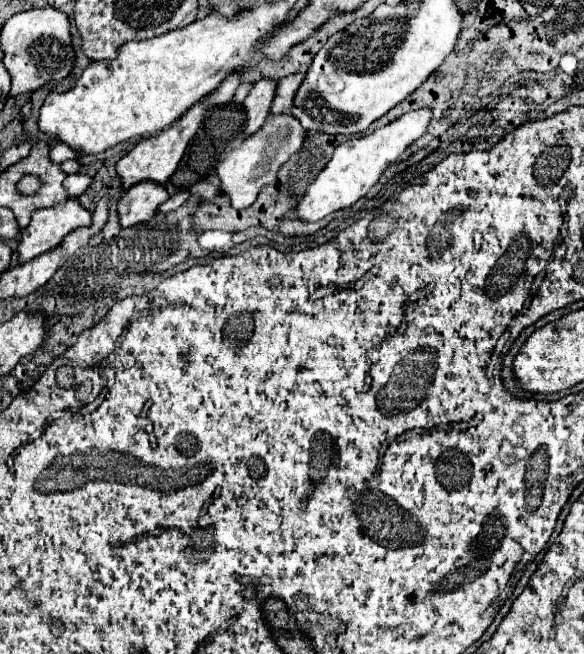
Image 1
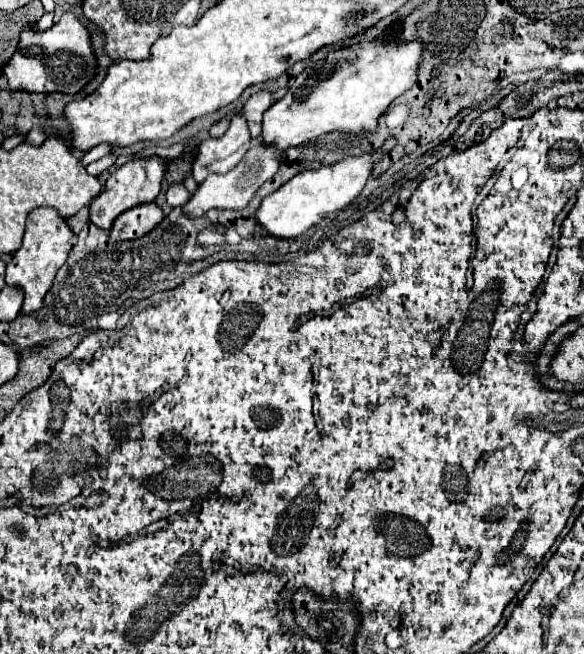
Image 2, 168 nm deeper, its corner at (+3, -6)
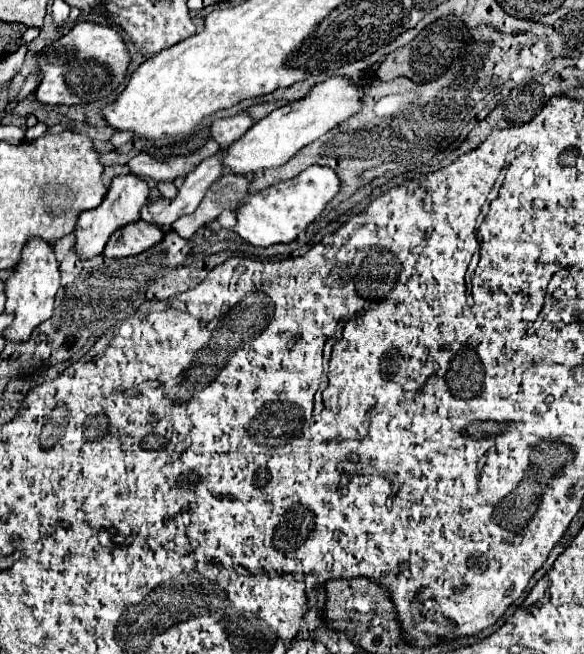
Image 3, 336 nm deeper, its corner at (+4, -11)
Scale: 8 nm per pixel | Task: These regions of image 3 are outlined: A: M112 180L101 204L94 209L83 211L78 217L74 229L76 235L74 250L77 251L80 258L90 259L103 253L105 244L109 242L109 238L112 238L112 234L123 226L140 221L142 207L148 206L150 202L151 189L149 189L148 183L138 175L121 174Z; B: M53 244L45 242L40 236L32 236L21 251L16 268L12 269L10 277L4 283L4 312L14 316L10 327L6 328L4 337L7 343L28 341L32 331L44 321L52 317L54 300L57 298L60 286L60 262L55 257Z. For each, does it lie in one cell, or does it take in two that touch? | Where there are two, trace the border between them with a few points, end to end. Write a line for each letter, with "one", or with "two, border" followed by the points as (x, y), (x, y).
A: one
B: one

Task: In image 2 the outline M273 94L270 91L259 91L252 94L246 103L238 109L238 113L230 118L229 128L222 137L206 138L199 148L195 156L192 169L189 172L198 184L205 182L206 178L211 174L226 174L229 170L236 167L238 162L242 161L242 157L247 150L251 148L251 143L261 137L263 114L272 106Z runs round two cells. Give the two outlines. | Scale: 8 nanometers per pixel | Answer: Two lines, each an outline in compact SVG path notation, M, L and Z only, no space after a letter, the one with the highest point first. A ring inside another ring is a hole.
M259 91L252 94L246 103L238 109L238 113L243 116L250 136L254 140L261 137L263 114L272 106L273 94L270 91Z
M237 113L230 118L229 128L222 137L210 137L201 142L189 173L198 184L211 174L226 174L242 161L253 141L243 116Z

